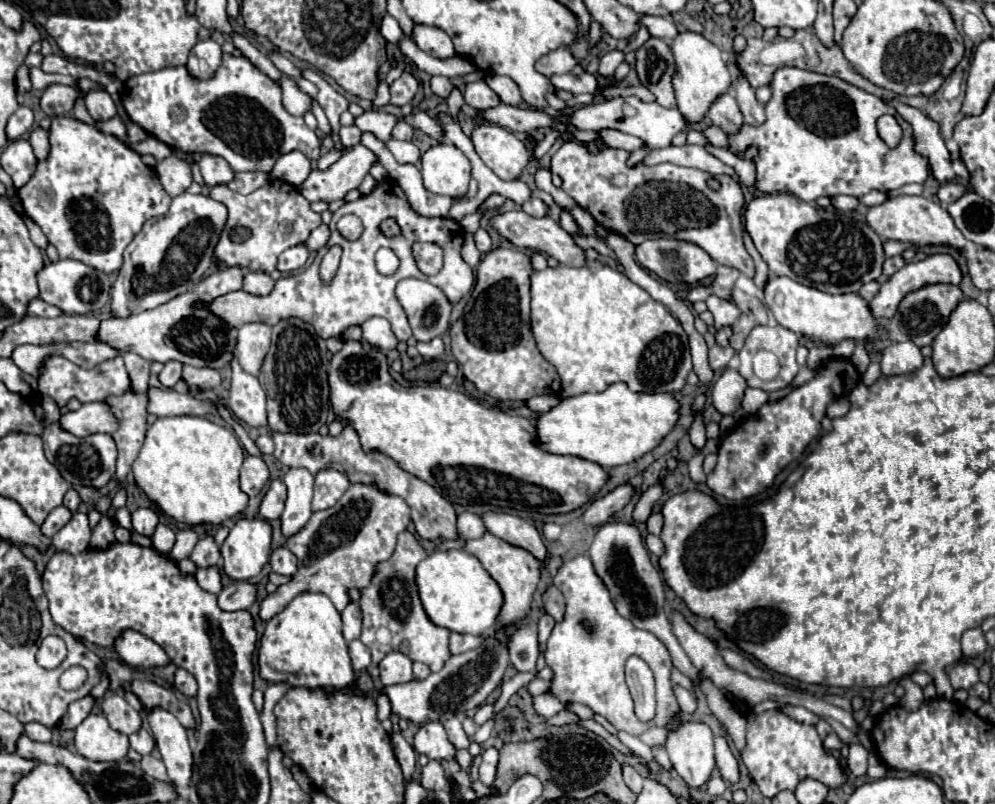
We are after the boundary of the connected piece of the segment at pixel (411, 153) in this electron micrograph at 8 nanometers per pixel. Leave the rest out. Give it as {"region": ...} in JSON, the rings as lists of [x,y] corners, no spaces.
{"region":[[[389,139],[387,149],[395,155],[399,163],[405,163],[405,159],[419,159],[421,153],[413,141],[399,141],[399,139]]]}

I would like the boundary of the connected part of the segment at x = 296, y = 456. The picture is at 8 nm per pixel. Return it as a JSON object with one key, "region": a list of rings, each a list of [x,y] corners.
{"region":[[[347,425],[339,437],[321,437],[319,433],[309,433],[309,435],[301,435],[301,433],[277,433],[271,431],[271,437],[275,441],[275,457],[287,465],[287,467],[305,467],[309,469],[313,475],[319,473],[321,469],[333,467],[339,469],[343,473],[347,473],[351,483],[377,483],[381,489],[385,489],[391,495],[403,497],[409,507],[411,507],[411,519],[415,523],[417,533],[423,539],[457,539],[457,529],[455,529],[455,509],[453,505],[443,499],[435,487],[431,487],[429,483],[417,479],[415,475],[403,471],[393,459],[389,459],[383,453],[363,453],[359,437],[355,433],[355,429],[351,429],[351,425]]]}

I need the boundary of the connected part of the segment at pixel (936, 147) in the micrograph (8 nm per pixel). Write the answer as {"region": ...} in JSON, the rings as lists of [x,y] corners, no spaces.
{"region":[[[893,99],[891,105],[913,127],[913,139],[915,139],[913,149],[929,161],[929,167],[937,181],[941,181],[941,183],[953,181],[953,179],[969,181],[969,171],[967,171],[965,163],[951,159],[951,153],[945,147],[937,121],[933,121],[921,109],[909,107],[897,99]]]}

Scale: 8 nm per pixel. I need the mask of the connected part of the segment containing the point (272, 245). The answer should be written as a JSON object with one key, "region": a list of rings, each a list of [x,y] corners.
{"region":[[[269,181],[265,187],[249,195],[231,191],[227,185],[217,185],[209,193],[217,201],[223,201],[229,209],[227,225],[215,247],[215,261],[229,267],[239,265],[251,271],[273,273],[277,269],[277,257],[299,243],[305,243],[315,227],[321,225],[321,215],[311,209],[311,203],[299,193],[297,187],[285,181]]]}

